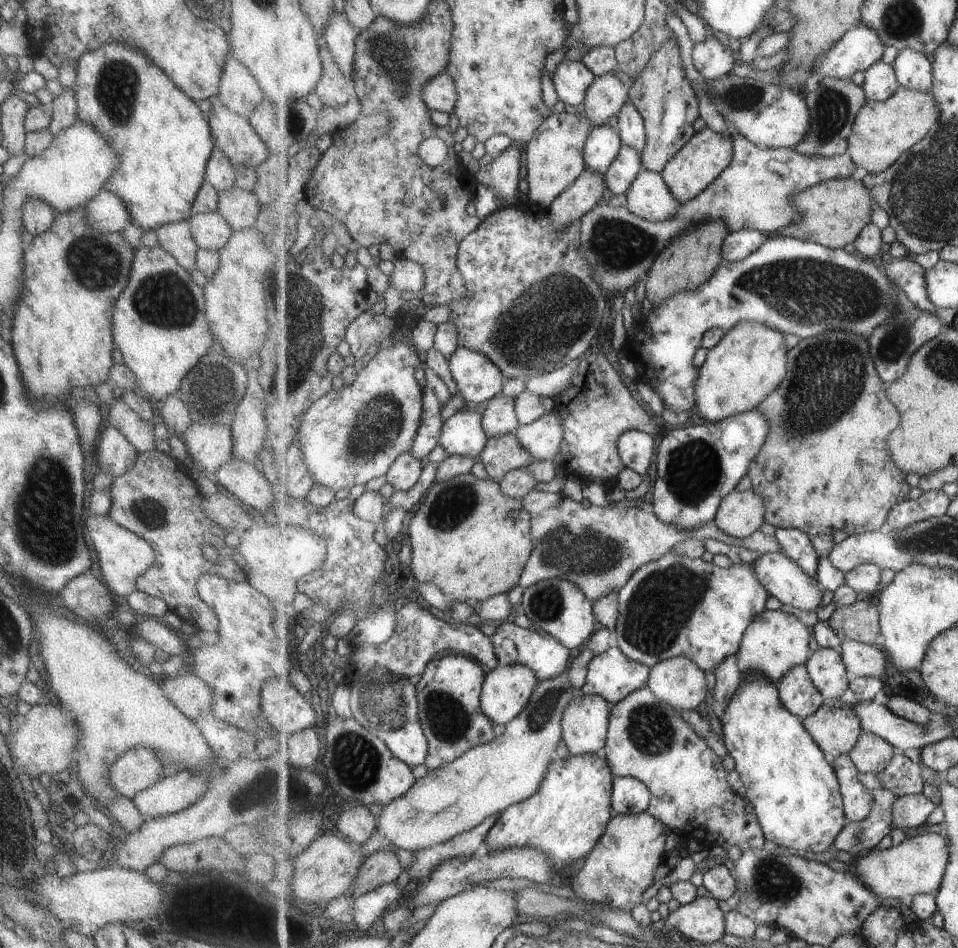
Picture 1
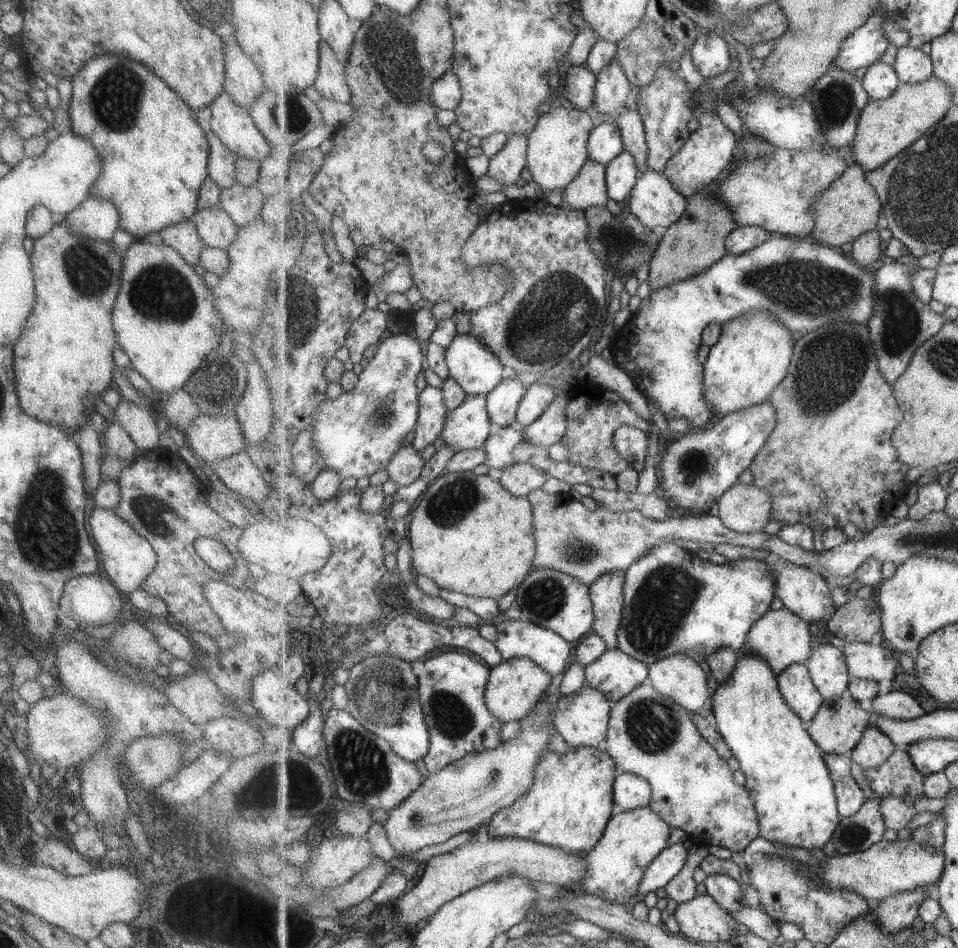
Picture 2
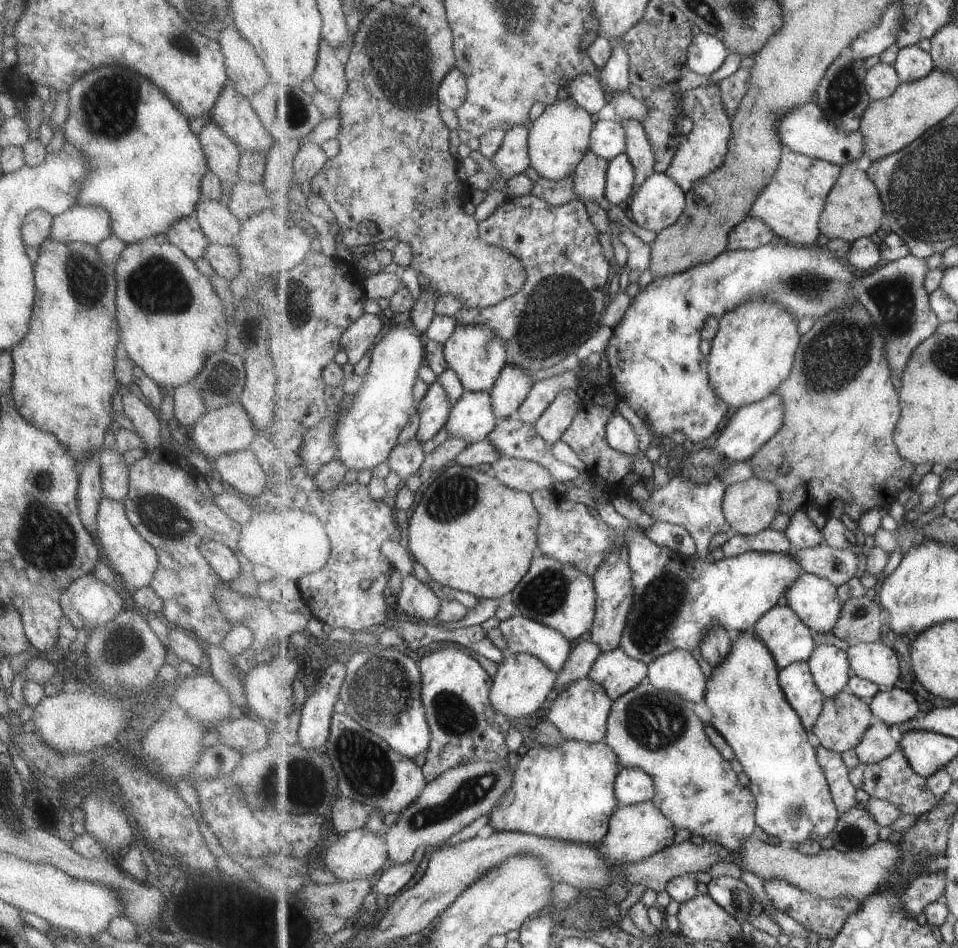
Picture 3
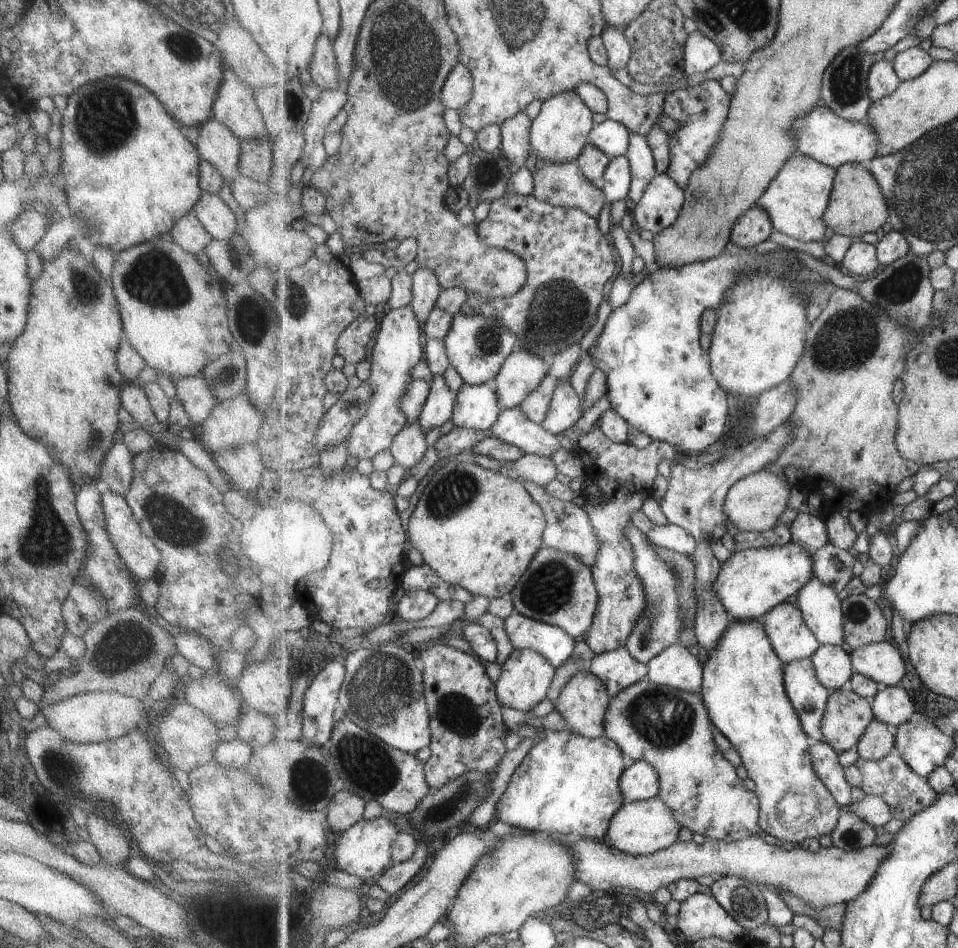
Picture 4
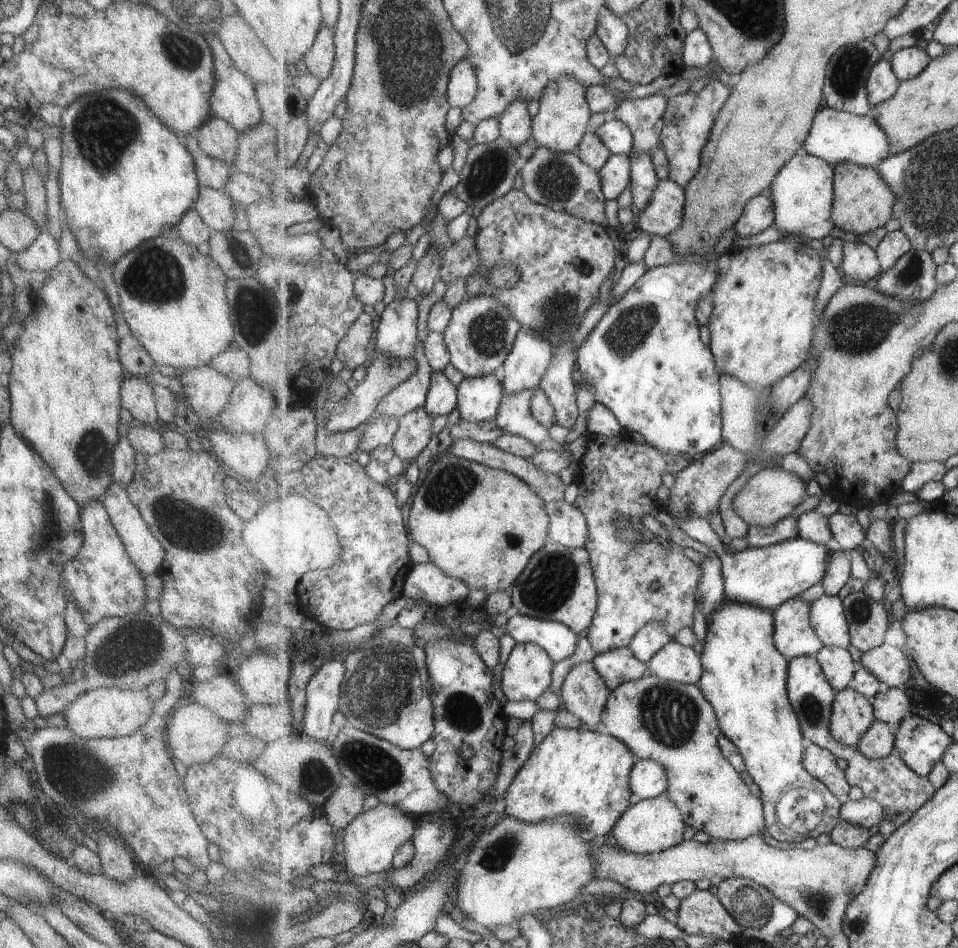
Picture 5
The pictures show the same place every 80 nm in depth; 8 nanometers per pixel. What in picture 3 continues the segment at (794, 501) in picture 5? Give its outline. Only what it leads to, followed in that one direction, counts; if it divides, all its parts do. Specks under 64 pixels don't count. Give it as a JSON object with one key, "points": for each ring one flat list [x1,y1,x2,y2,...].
{"points":[[752,476,746,481,738,481,726,488,723,510,729,521,732,533,756,535,769,529,775,516,782,508,782,494,778,486,771,481]]}

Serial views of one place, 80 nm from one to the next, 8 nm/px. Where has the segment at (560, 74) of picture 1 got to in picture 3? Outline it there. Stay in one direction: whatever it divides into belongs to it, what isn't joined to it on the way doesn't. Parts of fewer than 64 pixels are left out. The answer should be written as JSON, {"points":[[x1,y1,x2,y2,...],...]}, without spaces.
{"points":[[578,76,567,88,568,95,591,114,601,112,608,102,608,94,598,78]]}

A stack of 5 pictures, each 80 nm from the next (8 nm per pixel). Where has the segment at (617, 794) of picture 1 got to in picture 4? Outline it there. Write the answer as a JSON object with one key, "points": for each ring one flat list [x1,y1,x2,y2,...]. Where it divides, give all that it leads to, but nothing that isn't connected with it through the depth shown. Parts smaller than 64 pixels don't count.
{"points":[[646,760,629,763,623,773,622,788,627,803,646,801,659,796,662,790,659,771]]}

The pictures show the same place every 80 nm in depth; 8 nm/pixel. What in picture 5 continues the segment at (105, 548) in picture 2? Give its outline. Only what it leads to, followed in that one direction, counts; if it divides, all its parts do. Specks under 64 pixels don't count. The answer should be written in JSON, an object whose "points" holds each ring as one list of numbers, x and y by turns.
{"points":[[111,483,99,502,103,505,112,528,115,529,117,536,123,543,128,559,135,565,135,568,138,568,143,576,157,572,164,557,162,546,147,528,147,524,141,518,136,506,127,498,124,486,119,483]]}

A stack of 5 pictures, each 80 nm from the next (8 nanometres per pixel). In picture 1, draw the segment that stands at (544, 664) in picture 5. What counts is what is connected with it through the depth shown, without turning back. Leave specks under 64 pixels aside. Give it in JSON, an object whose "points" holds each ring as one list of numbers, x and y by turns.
{"points":[[500,664,487,673,483,687,483,712,496,724,516,719,531,700,540,678,527,665]]}

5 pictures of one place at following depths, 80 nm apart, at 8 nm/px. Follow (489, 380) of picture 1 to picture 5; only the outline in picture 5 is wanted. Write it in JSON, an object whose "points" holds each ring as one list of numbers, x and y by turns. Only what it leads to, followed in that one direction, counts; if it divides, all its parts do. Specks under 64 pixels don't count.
{"points":[[479,293,467,295,453,310,449,326,444,330,444,339,450,352,451,363,467,379,502,372,504,362,514,349,518,332,523,324,514,317,507,305,495,295]]}

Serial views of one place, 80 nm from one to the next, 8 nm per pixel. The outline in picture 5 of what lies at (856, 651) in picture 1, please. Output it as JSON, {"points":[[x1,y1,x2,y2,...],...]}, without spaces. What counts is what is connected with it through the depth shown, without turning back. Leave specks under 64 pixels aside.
{"points":[[885,643,862,654,859,664,877,675,884,687,899,687,909,682,913,664,901,648]]}

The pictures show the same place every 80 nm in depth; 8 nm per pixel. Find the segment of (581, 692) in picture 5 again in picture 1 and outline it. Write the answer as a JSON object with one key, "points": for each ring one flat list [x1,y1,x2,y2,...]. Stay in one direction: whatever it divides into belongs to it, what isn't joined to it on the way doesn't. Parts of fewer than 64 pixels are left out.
{"points":[[599,695,575,697,562,718,562,738,570,755,599,752,606,745,613,703]]}

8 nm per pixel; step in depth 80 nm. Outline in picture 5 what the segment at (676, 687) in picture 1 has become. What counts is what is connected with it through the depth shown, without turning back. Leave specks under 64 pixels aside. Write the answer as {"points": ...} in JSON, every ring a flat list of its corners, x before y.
{"points":[[674,640,666,644,647,665,651,675,657,675,663,680,694,685,702,680,704,669,701,654]]}

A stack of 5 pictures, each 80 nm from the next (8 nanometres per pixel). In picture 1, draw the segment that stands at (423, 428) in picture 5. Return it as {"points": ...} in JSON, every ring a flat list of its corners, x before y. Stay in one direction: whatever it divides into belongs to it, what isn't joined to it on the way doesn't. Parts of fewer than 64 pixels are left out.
{"points":[[412,450,407,451,397,458,385,475,387,484,391,485,394,491,409,490,419,482,423,469,421,459,417,458]]}

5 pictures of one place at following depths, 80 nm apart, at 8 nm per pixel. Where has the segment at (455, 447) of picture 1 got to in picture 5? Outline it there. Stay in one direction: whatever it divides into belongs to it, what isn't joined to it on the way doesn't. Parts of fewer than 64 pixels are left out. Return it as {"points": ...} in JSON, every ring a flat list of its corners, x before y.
{"points":[[502,372,463,379,458,386,460,419,471,422,495,419,504,395]]}

